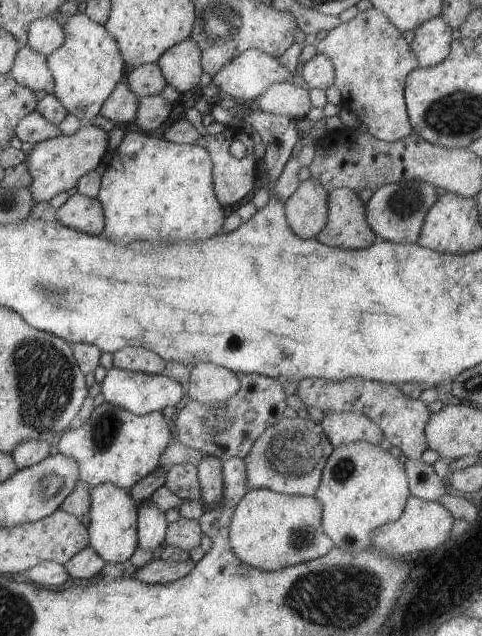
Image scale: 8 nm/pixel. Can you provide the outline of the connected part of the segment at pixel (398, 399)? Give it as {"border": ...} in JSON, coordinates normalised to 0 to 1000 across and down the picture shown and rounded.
{"border":[[[724,593],[716,597],[678,597],[666,594],[624,596],[616,607],[616,623],[633,640],[649,638],[676,648],[743,648],[763,654],[793,676],[811,701],[824,701],[844,722],[869,722],[888,704],[880,684],[880,670],[892,648],[869,627],[840,623],[822,604],[803,604],[749,593]]]}

